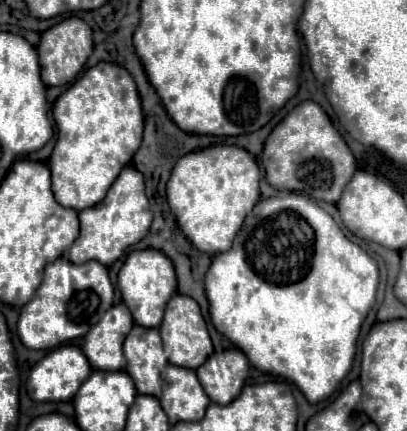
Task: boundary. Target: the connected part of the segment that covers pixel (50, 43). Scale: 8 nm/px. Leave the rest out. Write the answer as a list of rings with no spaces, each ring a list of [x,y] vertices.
[[[78,17],[64,19],[62,23],[44,31],[40,37],[40,45],[38,45],[38,57],[40,57],[40,69],[42,69],[44,85],[56,87],[56,85],[72,83],[80,75],[80,71],[84,69],[86,59],[92,53],[92,47],[94,47],[92,29]]]

